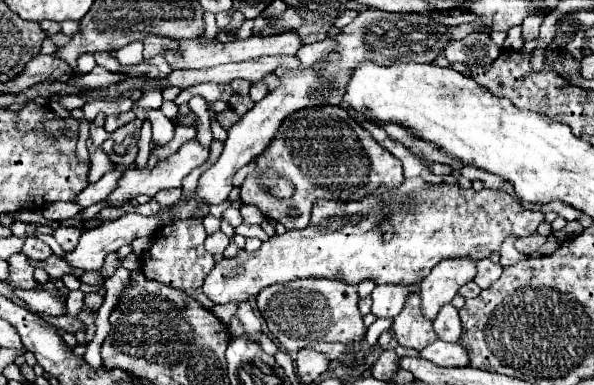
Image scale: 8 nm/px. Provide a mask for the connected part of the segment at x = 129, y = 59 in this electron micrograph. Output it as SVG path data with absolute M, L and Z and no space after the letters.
M132 41L116 53L116 59L122 65L136 65L142 61L142 49L144 49L144 45L140 41Z

